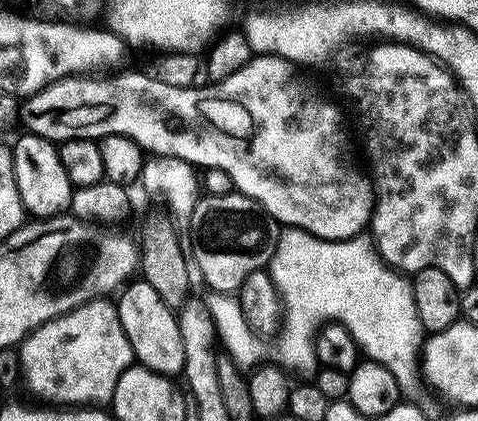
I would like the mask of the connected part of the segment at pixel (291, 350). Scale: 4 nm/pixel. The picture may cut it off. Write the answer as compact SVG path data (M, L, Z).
M285 228L280 234L276 250L270 262L272 281L282 306L282 329L284 325L284 362L283 368L288 371L297 369L304 373L315 370L316 335L329 323L346 327L354 335L360 352L369 361L376 361L398 383L401 394L412 399L422 385L422 350L426 334L418 319L418 307L414 307L412 282L405 274L385 263L376 250L375 244L368 235L357 235L346 241L327 241L315 237L305 229Z

